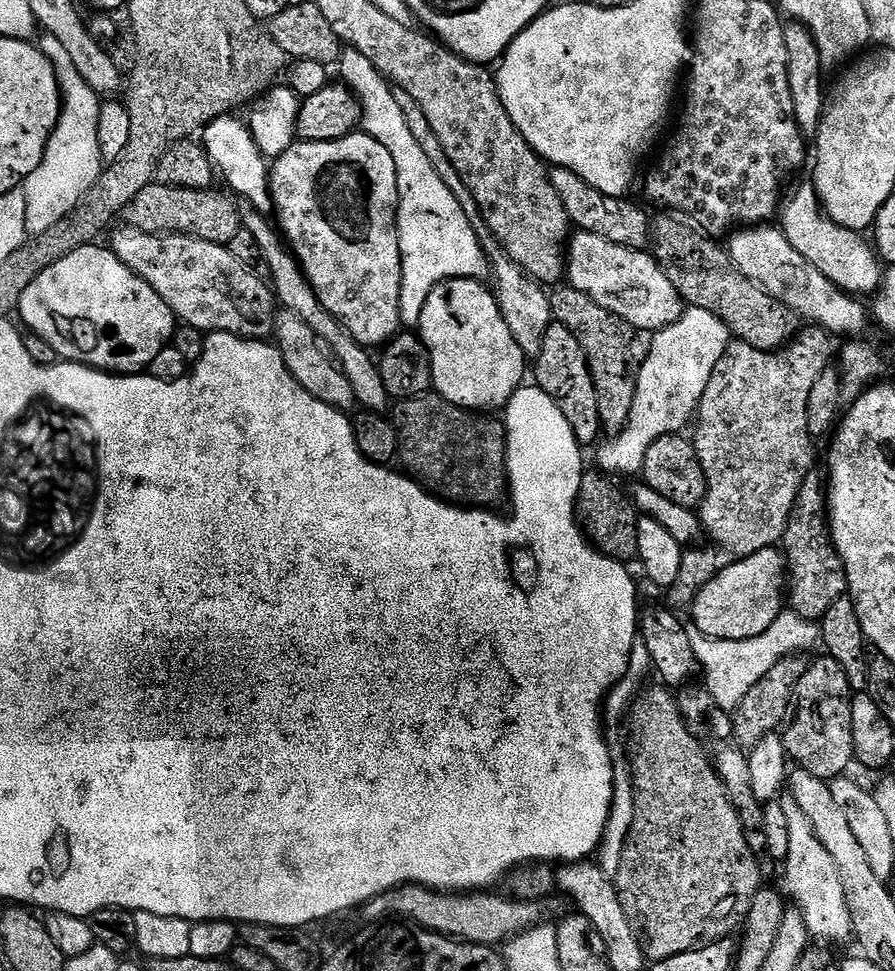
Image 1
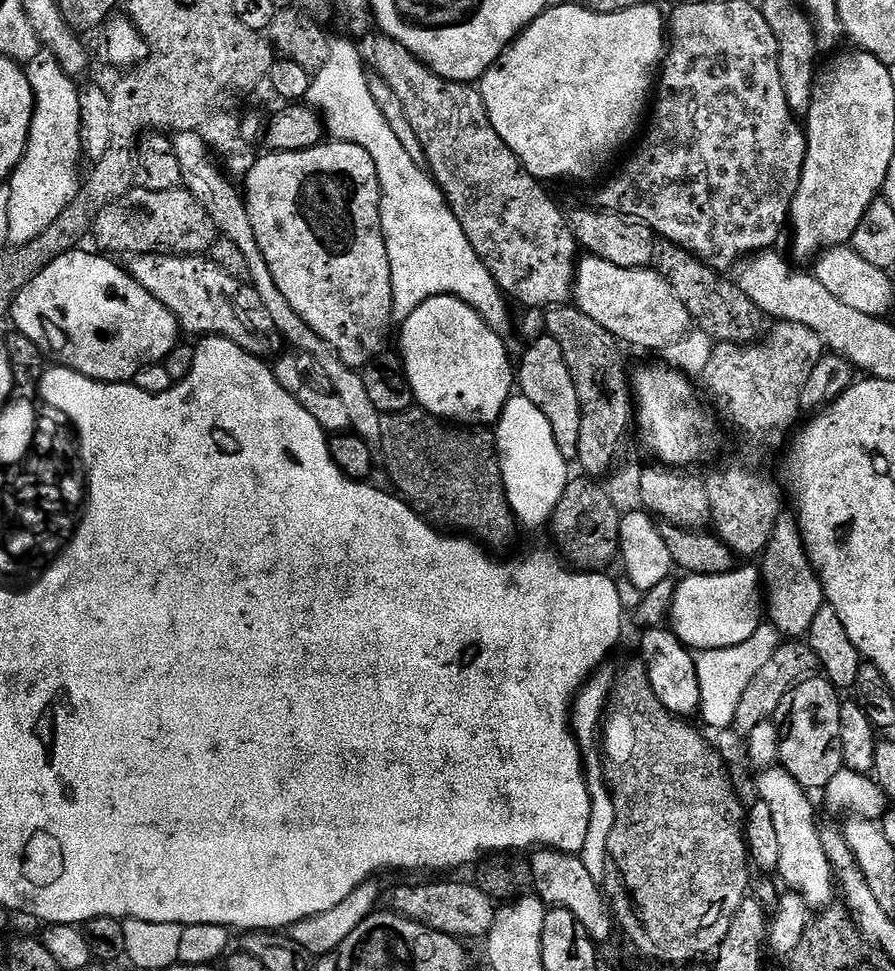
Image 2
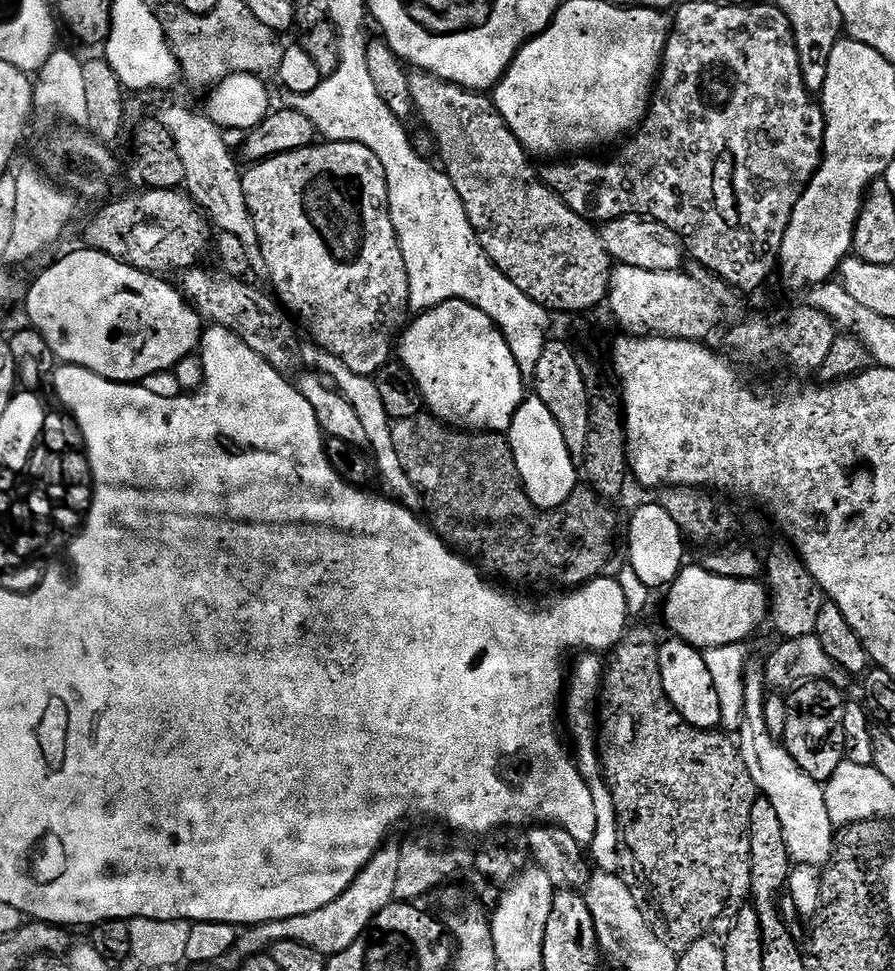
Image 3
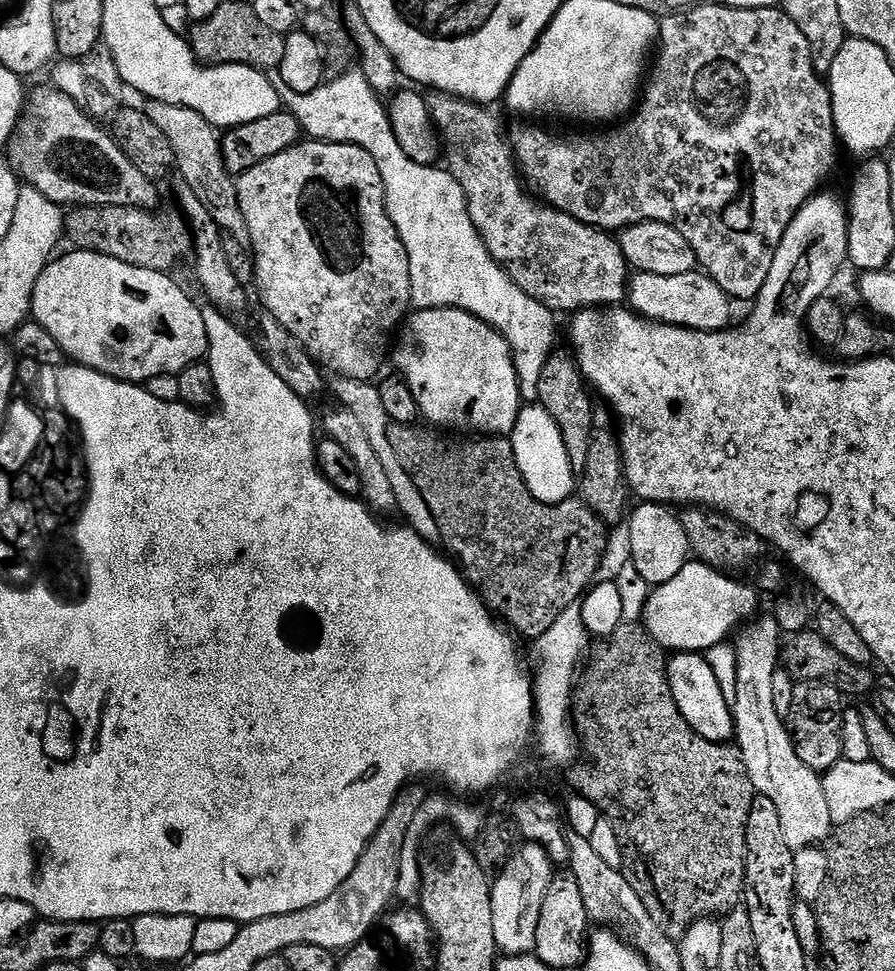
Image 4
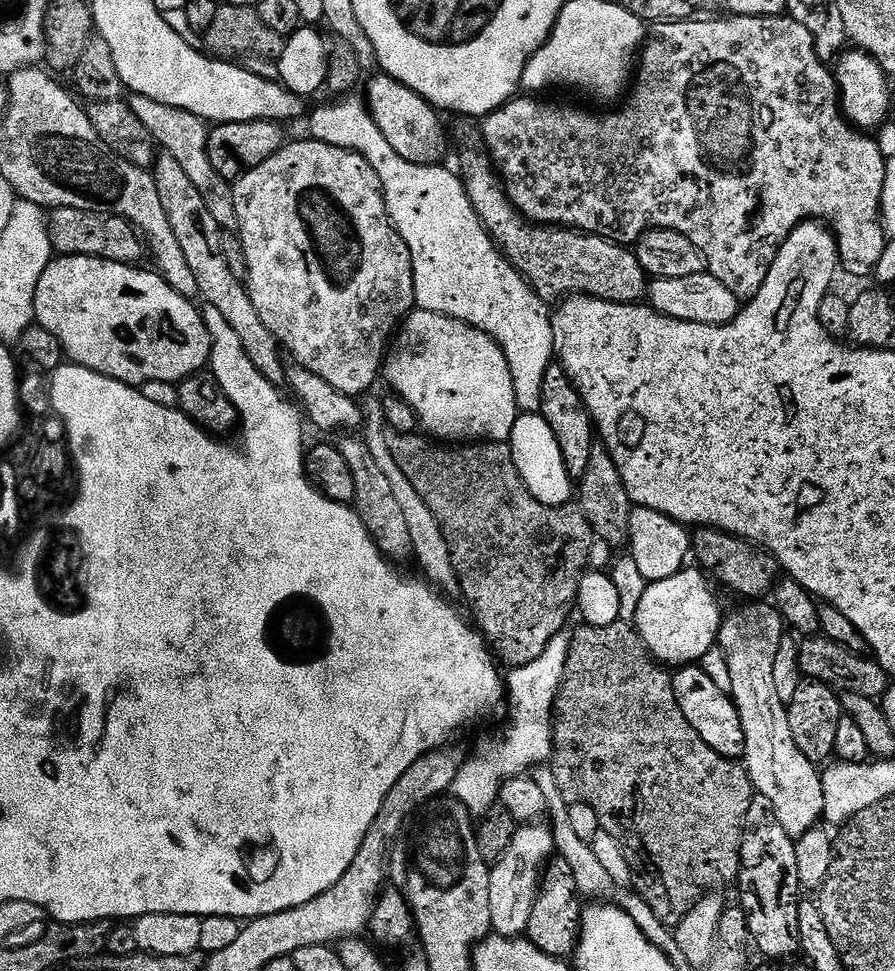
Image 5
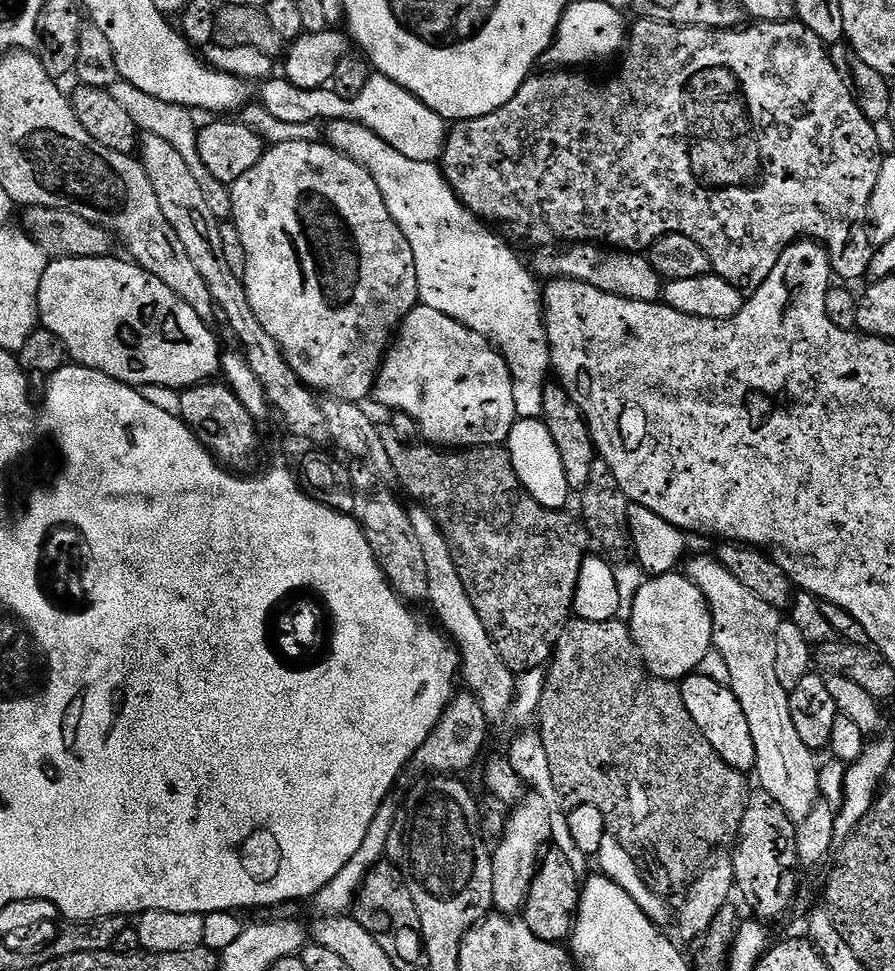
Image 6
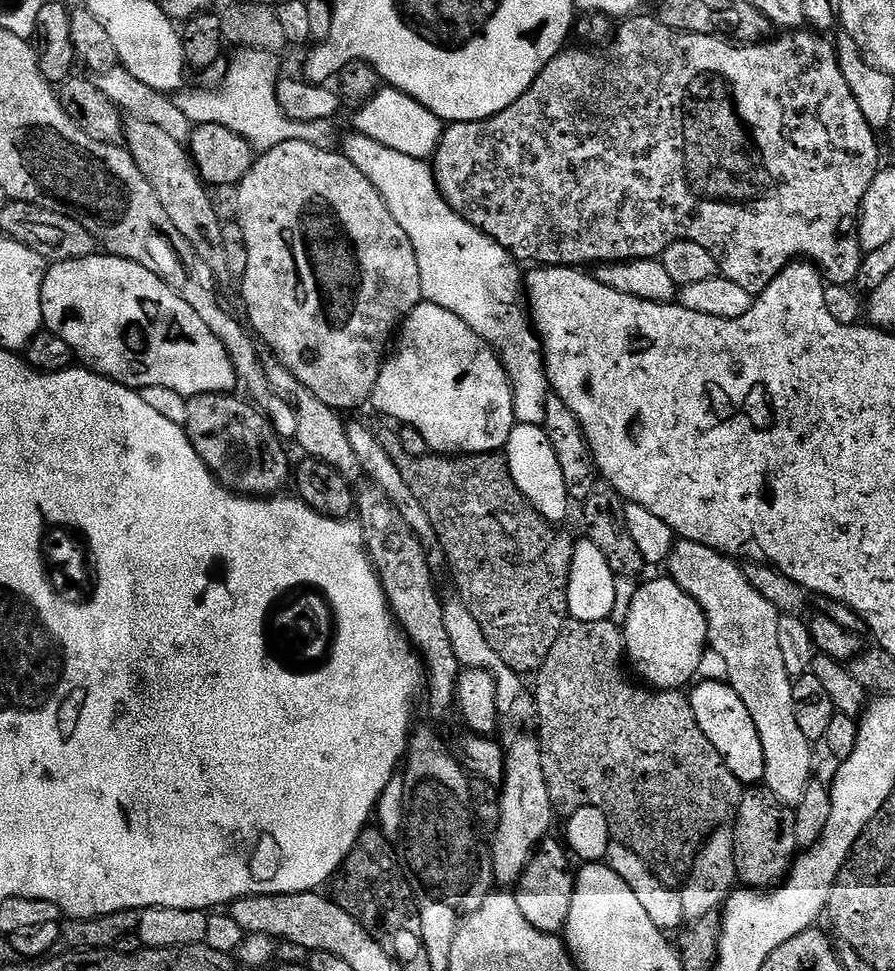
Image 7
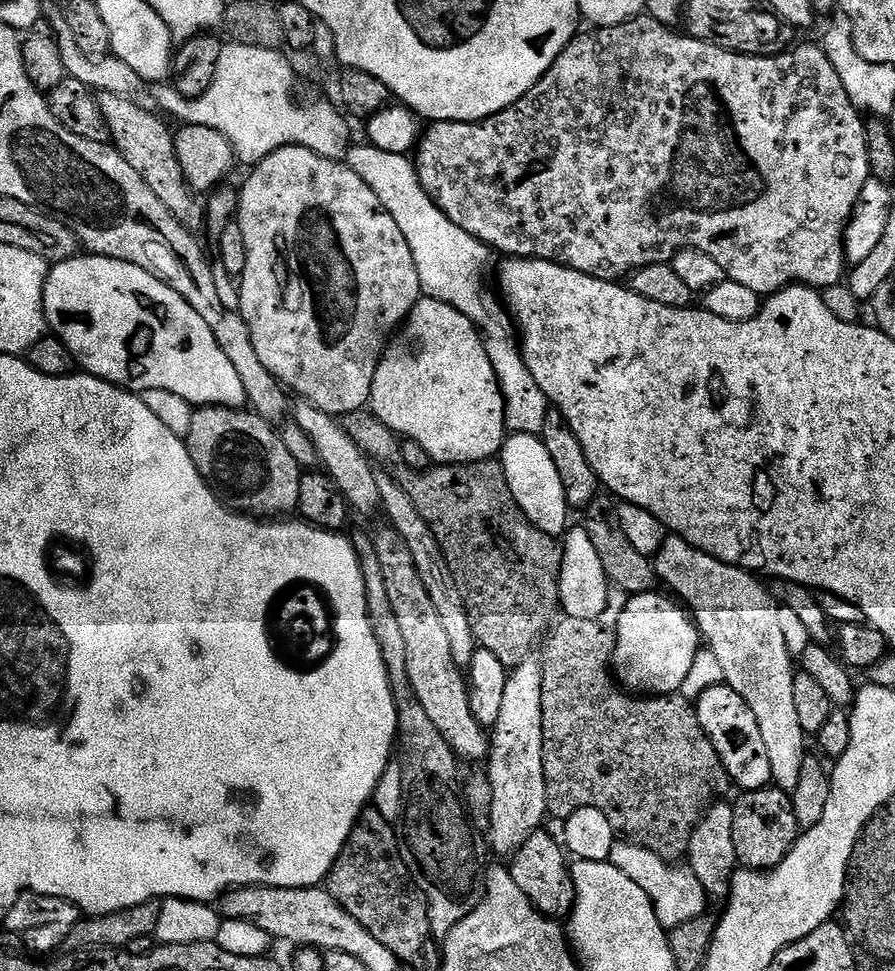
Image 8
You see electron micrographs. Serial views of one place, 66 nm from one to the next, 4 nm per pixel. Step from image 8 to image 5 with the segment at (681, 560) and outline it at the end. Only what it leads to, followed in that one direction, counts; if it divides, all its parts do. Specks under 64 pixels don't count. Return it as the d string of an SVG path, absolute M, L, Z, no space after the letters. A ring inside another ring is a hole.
M744 602L741 608L725 615L720 621L718 647L724 652L726 666L730 666L730 686L732 701L736 703L738 714L742 718L742 730L746 734L746 746L742 757L748 769L748 777L752 779L753 789L759 795L770 798L774 802L774 814L778 814L778 822L786 829L786 834L797 838L806 834L811 828L821 823L824 814L824 799L822 798L822 772L813 764L802 750L798 750L798 742L794 742L794 734L790 734L790 718L787 707L778 698L774 690L773 669L777 657L779 643L786 635L784 619L775 607L768 602Z

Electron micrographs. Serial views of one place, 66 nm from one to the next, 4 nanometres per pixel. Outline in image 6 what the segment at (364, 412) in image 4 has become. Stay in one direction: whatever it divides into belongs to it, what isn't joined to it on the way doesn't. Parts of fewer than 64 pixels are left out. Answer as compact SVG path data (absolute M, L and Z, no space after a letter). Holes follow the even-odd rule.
M413 505L408 510L410 522L418 541L421 543L425 565L428 573L428 598L441 629L450 637L460 653L462 680L469 689L480 699L480 707L486 718L496 729L504 728L515 719L513 705L517 677L511 668L504 665L504 660L498 654L486 626L482 626L482 618L478 618L478 610L474 610L474 602L470 602L470 594L466 594L466 586L462 586L462 578L458 578L458 566L454 566L453 556L446 545L445 536L438 530L432 513L420 505Z

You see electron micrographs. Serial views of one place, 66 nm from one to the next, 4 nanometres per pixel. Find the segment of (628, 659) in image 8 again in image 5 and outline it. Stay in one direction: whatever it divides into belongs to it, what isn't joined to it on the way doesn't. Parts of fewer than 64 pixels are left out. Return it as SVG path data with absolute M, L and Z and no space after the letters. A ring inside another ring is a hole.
M685 567L678 574L670 578L653 580L640 596L636 604L636 620L634 627L648 647L648 653L653 660L664 666L692 666L699 662L711 648L717 647L720 635L720 621L722 611L716 596L712 593L709 577L699 567Z

